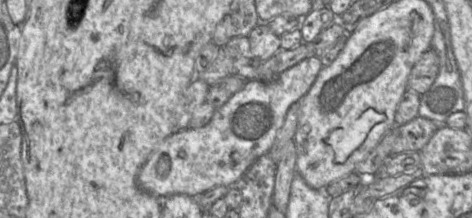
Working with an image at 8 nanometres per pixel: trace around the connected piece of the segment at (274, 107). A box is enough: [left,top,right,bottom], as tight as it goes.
[138,55,322,199]

